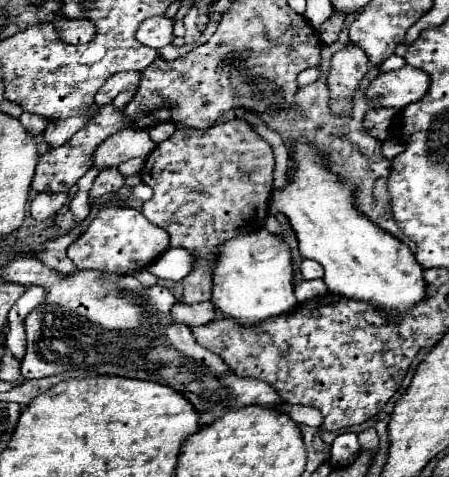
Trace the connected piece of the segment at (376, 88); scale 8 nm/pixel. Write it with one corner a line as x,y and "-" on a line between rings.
404,65
398,71
380,73
368,89
372,107
404,109
406,105
420,101
430,89
430,77
412,65

